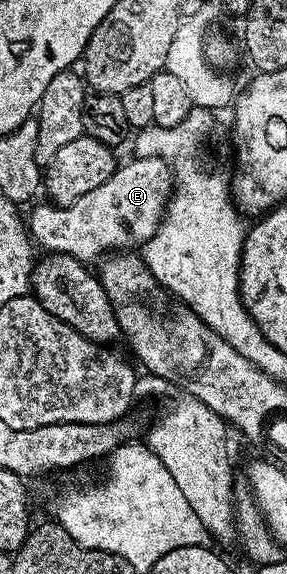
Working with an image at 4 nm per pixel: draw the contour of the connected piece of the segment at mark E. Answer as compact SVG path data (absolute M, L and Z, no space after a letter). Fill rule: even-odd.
M137 156L130 164L122 163L103 186L95 186L91 194L83 194L79 202L71 202L71 206L59 208L52 202L44 202L27 216L27 232L38 249L46 253L67 254L71 258L82 262L96 261L104 257L110 250L137 250L153 237L165 217L165 205L167 203L167 184L165 188L165 176L167 180L167 165L164 160Z

